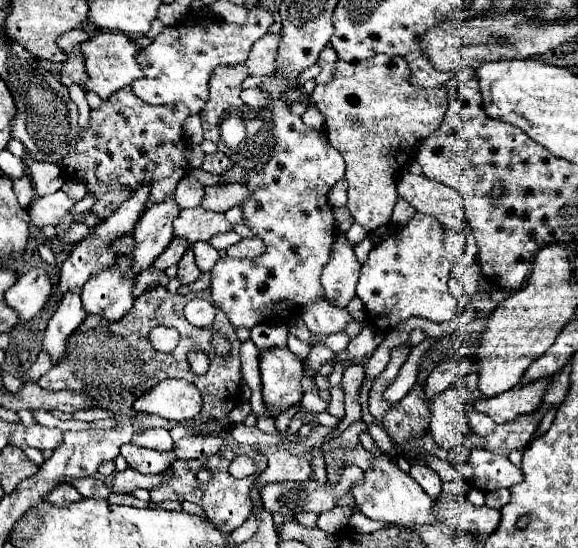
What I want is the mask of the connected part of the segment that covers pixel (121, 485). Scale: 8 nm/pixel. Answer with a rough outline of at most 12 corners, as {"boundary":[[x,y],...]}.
{"boundary":[[133,468],[115,474],[111,492],[131,494],[135,488],[153,490],[167,474],[151,476]]}

